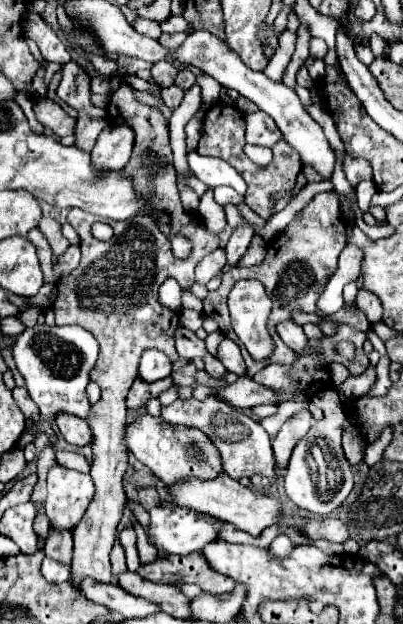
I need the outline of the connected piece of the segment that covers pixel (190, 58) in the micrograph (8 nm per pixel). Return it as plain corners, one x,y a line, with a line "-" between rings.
195,30
185,44
173,52
173,60
183,62
183,64
191,64
199,70
203,70
205,74
213,76
219,84
237,90
241,96
253,100
263,112
267,112
271,118
275,118
275,124
279,126
285,142
295,148
301,156
301,164
303,166
311,166
323,180
331,180
333,170
335,170
335,154
321,130
321,126
307,114
307,110
303,108
303,104
299,102
297,94
287,88
285,84
277,84
273,80
269,80
263,72
253,72
249,70
241,58
237,58
237,54
233,54
233,50
229,50
223,40
219,40
217,36
213,36
207,30

